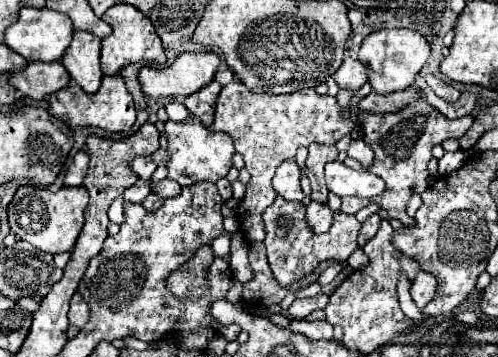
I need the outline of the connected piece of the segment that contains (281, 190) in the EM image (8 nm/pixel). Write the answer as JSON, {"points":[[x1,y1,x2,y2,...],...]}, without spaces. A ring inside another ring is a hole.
{"points":[[288,158,278,166,272,184,274,184,274,190,286,200,300,202,304,198,304,192,300,186,300,168,296,164,296,158]]}

